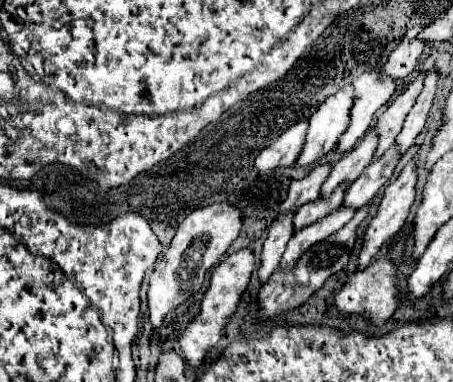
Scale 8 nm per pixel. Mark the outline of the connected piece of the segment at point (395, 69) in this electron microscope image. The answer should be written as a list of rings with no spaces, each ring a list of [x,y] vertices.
[[[417,25],[417,27],[411,27],[403,35],[401,43],[391,51],[391,55],[383,67],[385,75],[391,75],[395,81],[401,81],[415,69],[417,59],[425,47],[425,41],[419,39],[421,29],[423,29],[423,25]]]

